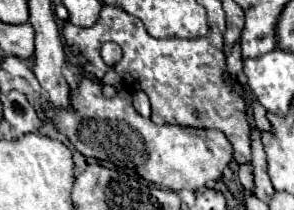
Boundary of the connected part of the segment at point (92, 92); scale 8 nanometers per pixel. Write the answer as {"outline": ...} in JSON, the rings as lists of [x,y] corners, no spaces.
{"outline":[[[85,78],[79,88],[71,92],[71,106],[73,110],[69,112],[51,106],[49,116],[81,154],[135,168],[155,186],[175,192],[183,188],[197,190],[209,180],[219,180],[223,170],[233,162],[233,144],[229,144],[223,132],[185,128],[179,124],[153,124],[149,118],[137,114],[127,90],[119,90],[119,94],[109,100],[101,94],[99,84]]]}

